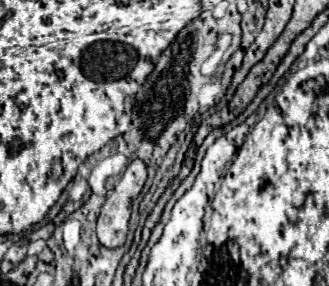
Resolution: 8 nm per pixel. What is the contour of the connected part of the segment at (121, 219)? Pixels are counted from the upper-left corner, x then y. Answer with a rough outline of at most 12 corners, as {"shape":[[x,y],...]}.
{"shape":[[132,160],[98,216],[98,240],[118,248],[128,234],[132,198],[146,166]]}

